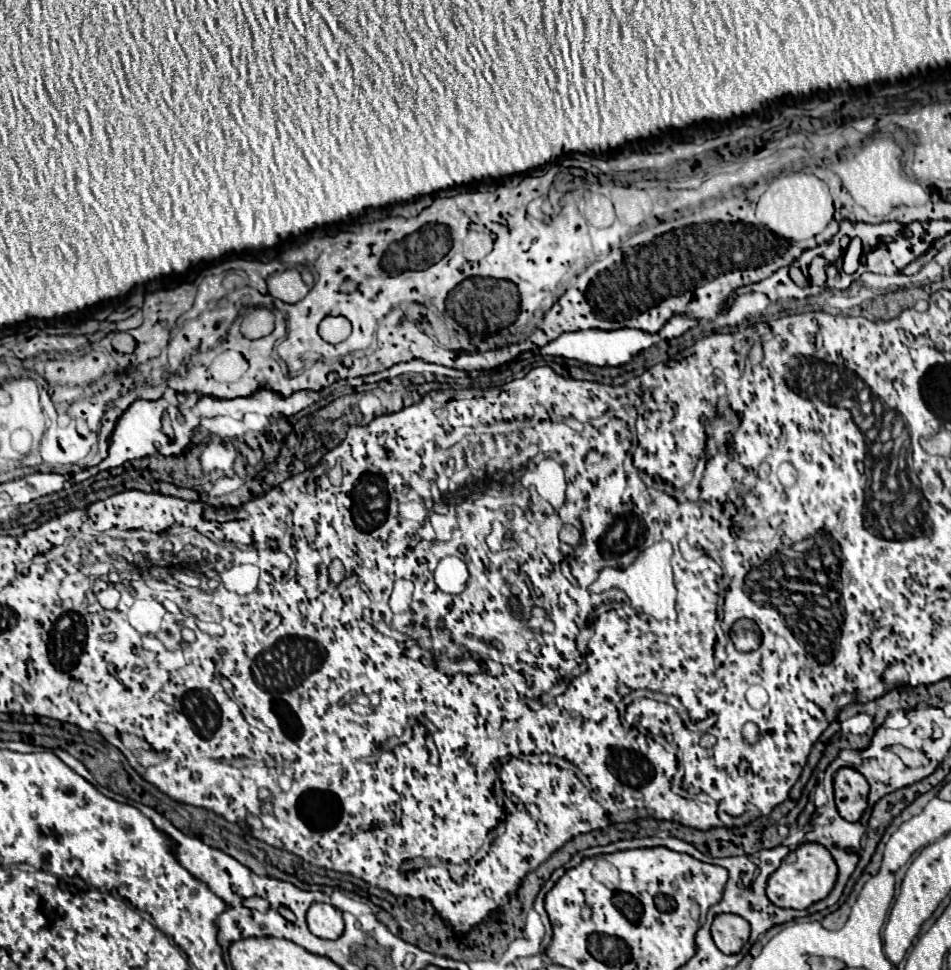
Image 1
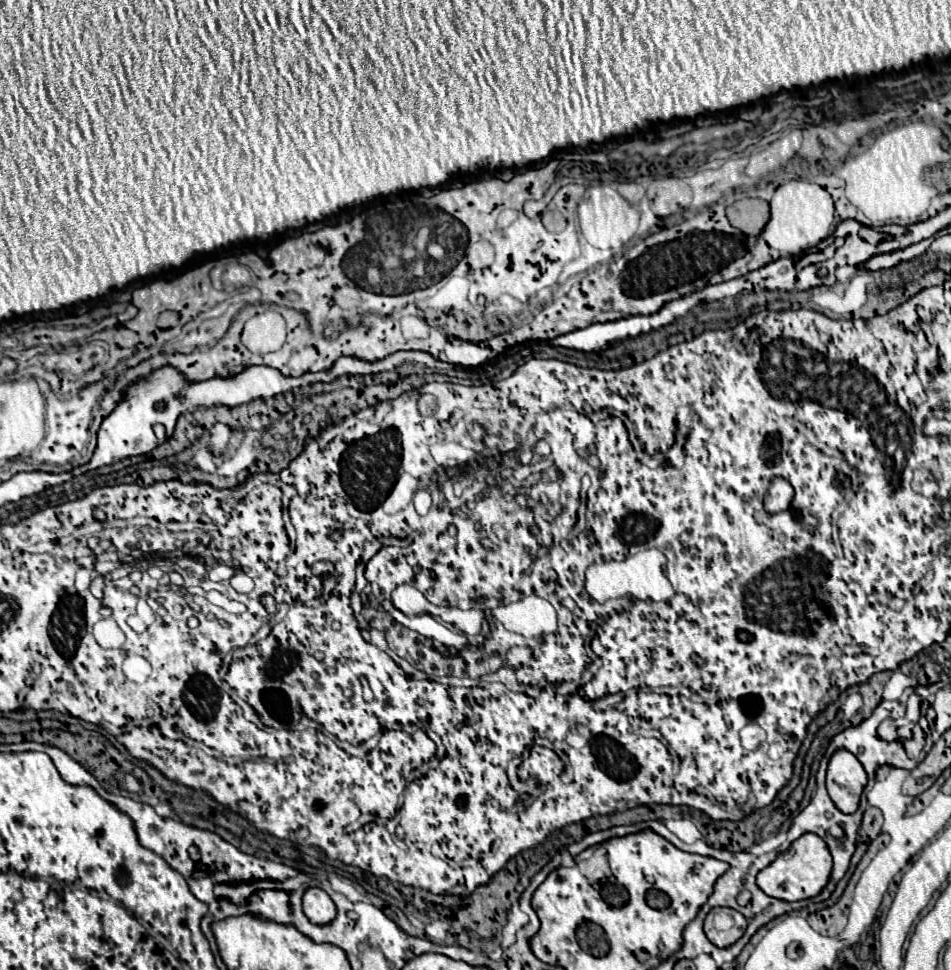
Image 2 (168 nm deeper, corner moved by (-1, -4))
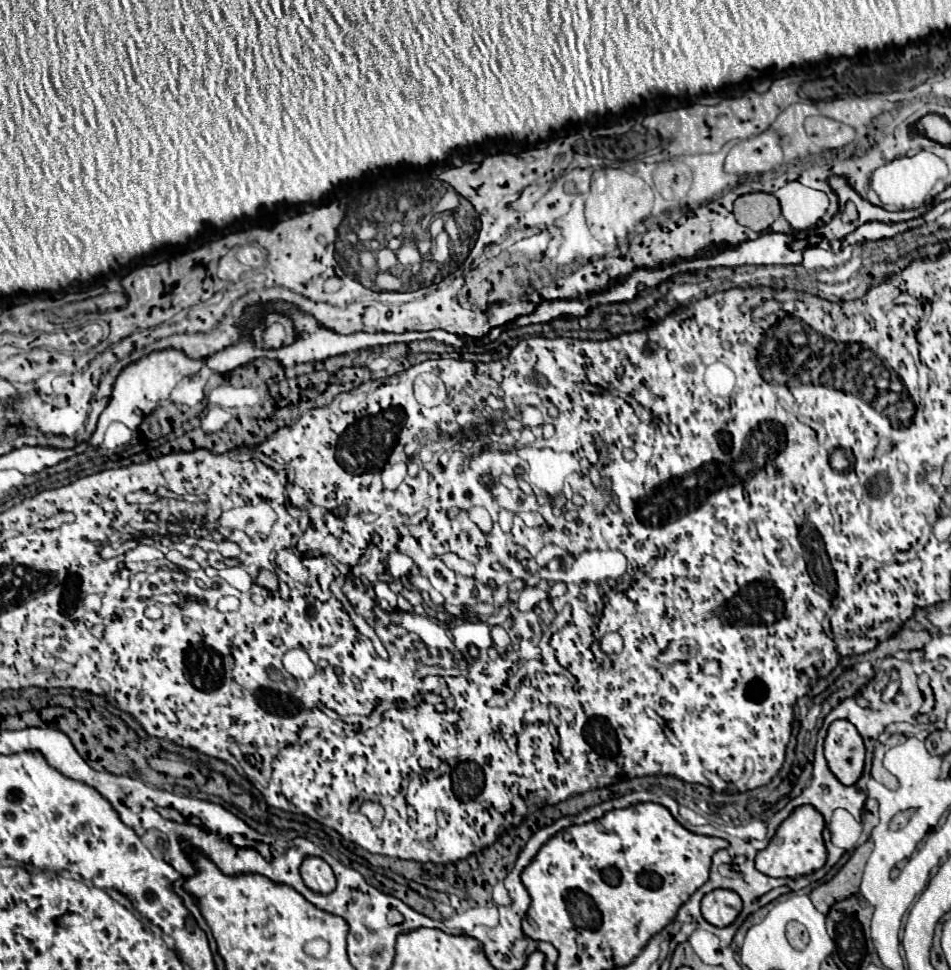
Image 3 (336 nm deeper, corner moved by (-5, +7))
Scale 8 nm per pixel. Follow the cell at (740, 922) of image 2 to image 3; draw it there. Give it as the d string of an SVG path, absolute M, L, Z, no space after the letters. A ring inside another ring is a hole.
M715 889L701 901L701 915L715 927L725 927L735 921L741 911L741 897L729 889Z

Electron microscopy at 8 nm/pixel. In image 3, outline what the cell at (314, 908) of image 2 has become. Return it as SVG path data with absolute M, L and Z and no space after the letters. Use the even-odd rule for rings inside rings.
M305 857L301 863L301 877L305 885L317 893L331 893L335 889L333 869L321 857Z

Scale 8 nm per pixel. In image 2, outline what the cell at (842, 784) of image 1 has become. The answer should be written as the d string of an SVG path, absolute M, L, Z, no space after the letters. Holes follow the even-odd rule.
M837 750L827 770L827 792L833 804L843 812L851 814L859 808L861 792L867 784L867 774L861 762L847 750Z

